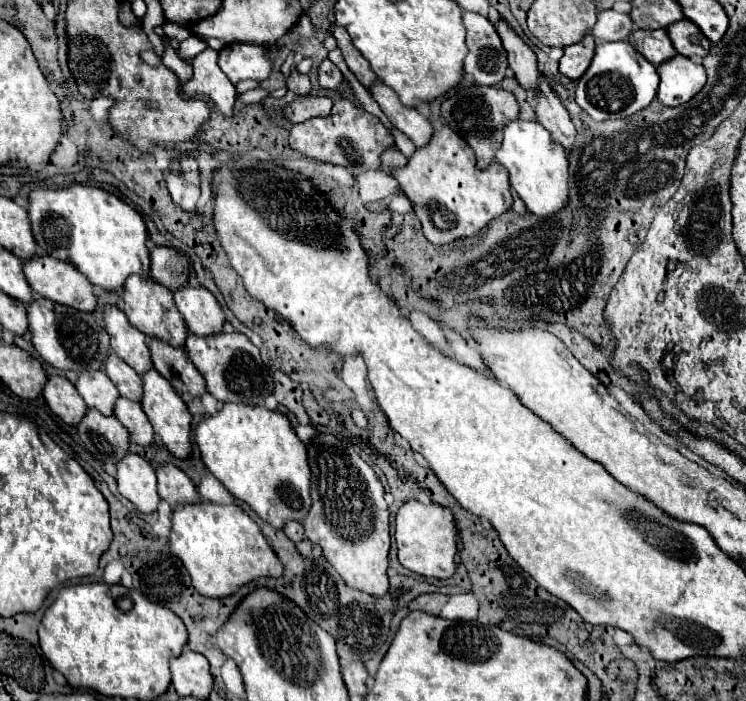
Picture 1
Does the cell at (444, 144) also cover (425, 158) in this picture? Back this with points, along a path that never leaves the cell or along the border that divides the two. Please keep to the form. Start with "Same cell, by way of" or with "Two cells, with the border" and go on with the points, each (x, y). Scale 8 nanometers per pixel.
Same cell, by way of (434, 150)

